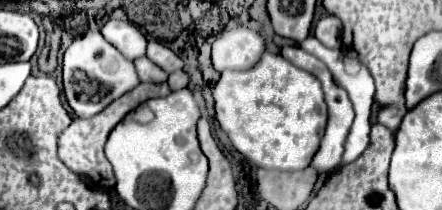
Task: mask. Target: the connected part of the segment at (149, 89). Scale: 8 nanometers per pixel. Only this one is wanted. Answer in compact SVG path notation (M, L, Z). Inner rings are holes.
M138 57L134 63L136 63L136 71L138 71L140 79L142 81L152 81L152 83L140 83L136 89L124 93L124 97L118 97L102 113L98 113L98 115L94 115L90 119L78 119L78 117L72 119L72 123L60 133L60 139L58 139L58 157L60 157L60 161L68 169L72 169L76 175L90 177L102 189L112 189L116 185L112 165L108 163L108 159L104 155L104 143L106 143L110 131L124 119L126 113L136 109L140 103L144 103L144 101L148 101L152 97L162 97L162 95L168 93L166 83L162 83L162 81L168 79L168 75L158 65L148 61L148 57Z

